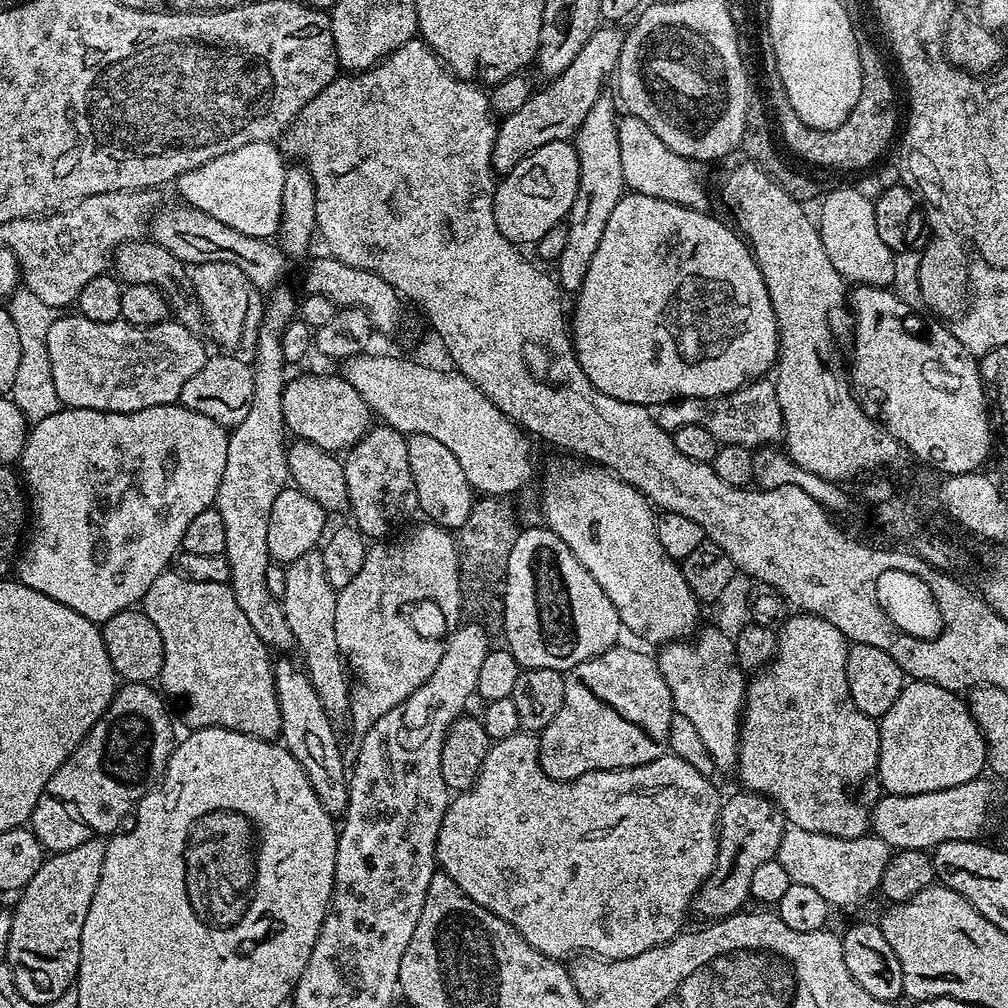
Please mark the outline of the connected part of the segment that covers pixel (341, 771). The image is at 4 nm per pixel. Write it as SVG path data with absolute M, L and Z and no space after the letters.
M277 659L274 664L274 686L276 687L276 697L278 698L278 706L280 707L280 717L282 718L282 743L285 748L287 748L290 754L294 754L294 758L302 766L302 770L306 774L306 778L310 778L310 786L314 790L314 794L318 794L318 802L322 802L324 809L333 818L343 817L344 811L348 808L348 782L350 779L349 773L346 771L346 764L344 768L344 756L340 753L340 744L336 741L336 732L332 729L332 722L330 719L330 713L327 708L325 708L324 703L320 700L320 695L314 690L314 686L311 681L308 680L308 675L305 669L301 667L299 663L297 665L292 660L279 660Z

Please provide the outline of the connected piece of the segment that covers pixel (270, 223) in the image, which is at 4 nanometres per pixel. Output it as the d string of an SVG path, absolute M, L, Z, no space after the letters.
M273 141L250 142L182 174L174 181L174 189L183 203L202 210L202 214L210 214L210 218L218 218L250 238L266 240L280 230L285 167L285 157Z

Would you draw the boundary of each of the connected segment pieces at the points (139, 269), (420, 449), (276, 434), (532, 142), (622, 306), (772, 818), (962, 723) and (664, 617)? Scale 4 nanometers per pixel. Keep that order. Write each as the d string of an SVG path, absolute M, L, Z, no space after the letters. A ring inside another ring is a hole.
M150 238L131 240L116 248L114 272L121 285L149 284L156 288L164 296L169 313L174 317L176 323L184 326L186 330L197 334L205 331L202 306L198 302L192 285L189 265L174 258L174 254L170 254L170 250L158 246Z
M414 434L408 437L408 453L410 454L410 474L414 478L414 486L418 494L418 508L425 512L427 519L434 525L447 530L458 530L466 518L470 518L470 510L474 503L472 487L466 482L466 474L462 474L462 466L458 466L458 458L442 446L442 442L430 438L430 434Z
M277 286L267 293L260 329L256 335L256 347L250 363L254 374L254 398L250 410L242 422L228 433L226 446L226 470L222 470L222 482L218 486L214 507L222 514L226 525L226 550L229 562L230 587L242 614L254 626L254 634L262 638L269 649L292 648L294 641L290 626L286 624L283 603L270 594L266 584L266 570L270 565L266 530L270 530L270 510L274 498L289 483L286 429L282 418L282 394L286 383L286 365L282 354L282 334L286 326L298 316L298 296L285 286Z
M601 26L595 34L582 46L578 52L578 58L562 70L544 89L533 91L526 102L522 102L519 110L514 114L503 117L499 121L494 138L494 150L492 151L492 170L497 177L503 178L522 158L526 158L534 150L546 146L550 142L559 140L571 141L577 130L582 126L582 118L590 112L590 106L605 91L604 79L609 79L612 71L615 71L620 58L620 51L624 45L625 33L619 32L616 26Z
M629 191L614 206L614 214L610 214L610 222L606 222L606 230L602 234L602 242L598 242L598 251L590 262L590 270L586 270L586 278L580 291L575 293L576 309L570 312L570 335L572 347L576 349L576 357L590 382L602 394L610 394L610 398L655 406L671 400L680 400L683 396L694 398L714 398L725 396L751 380L767 377L773 371L776 354L780 351L778 326L774 318L774 306L770 306L770 294L766 290L766 282L762 278L762 270L758 266L752 249L745 237L731 223L723 224L716 216L707 216L707 211L699 208L684 208L662 198L650 198L641 192Z
M739 790L720 809L718 839L716 841L716 869L696 893L694 912L715 922L725 916L737 915L750 900L750 882L754 870L762 862L773 859L786 827L780 809L756 792ZM744 904L744 905L743 905Z
M912 680L905 683L902 694L898 694L898 702L886 710L886 714L879 717L878 727L880 729L880 749L878 750L878 766L876 775L880 777L881 789L889 796L909 796L910 794L930 794L938 790L946 790L950 786L962 786L966 782L977 779L981 775L980 771L985 771L988 762L988 743L984 740L982 730L974 722L974 718L968 713L967 703L957 693L946 690L937 684L931 684L925 680Z
M572 462L576 464L552 464L544 476L544 489L540 492L540 504L544 507L543 523L586 566L590 578L602 586L606 598L614 602L618 618L625 629L636 636L641 636L648 644L663 646L673 640L691 637L697 631L700 620L701 601L686 586L684 569L675 560L671 560L658 542L656 529L657 513L648 498L630 486L625 480L614 475L606 468L591 462Z

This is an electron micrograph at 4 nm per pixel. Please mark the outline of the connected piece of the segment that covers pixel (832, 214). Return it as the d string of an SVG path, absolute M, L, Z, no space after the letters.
M836 188L825 191L820 204L818 227L822 246L826 246L826 254L830 262L834 262L834 270L853 285L869 284L875 288L888 288L894 282L894 266L896 256L882 242L878 234L878 222L874 222L876 205L873 197L859 192L856 188Z

